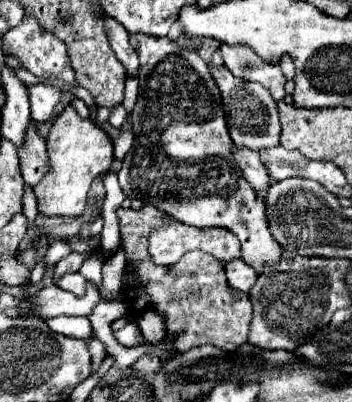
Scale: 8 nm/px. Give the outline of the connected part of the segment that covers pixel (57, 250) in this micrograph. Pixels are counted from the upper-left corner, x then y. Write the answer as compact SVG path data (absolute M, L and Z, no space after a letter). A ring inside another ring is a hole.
M56 241L52 243L48 247L45 255L45 264L47 264L46 267L58 263L62 258L64 258L71 252L72 250L70 246L64 241Z

